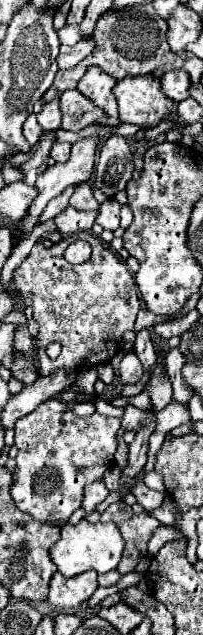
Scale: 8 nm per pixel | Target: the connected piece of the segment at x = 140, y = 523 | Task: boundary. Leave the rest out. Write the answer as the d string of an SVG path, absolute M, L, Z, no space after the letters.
M123 501L109 505L101 513L101 521L113 521L113 523L117 523L119 529L121 529L121 535L125 539L123 559L117 565L117 571L121 575L131 573L135 569L135 565L139 563L139 559L143 555L147 555L149 539L153 537L155 529L161 525L155 517L151 517L147 513L135 515L133 509L129 505L125 505Z

